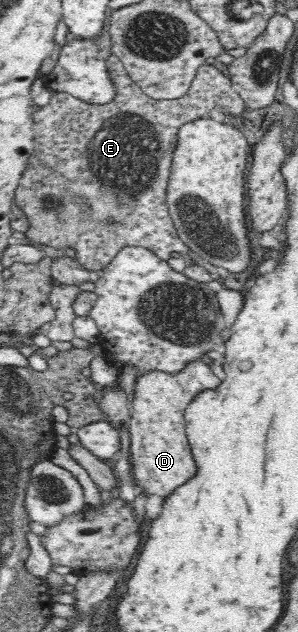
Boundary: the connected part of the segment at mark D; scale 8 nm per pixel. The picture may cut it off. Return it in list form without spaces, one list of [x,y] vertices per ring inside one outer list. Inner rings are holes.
[[[199,360],[189,362],[174,374],[153,370],[137,377],[128,430],[132,471],[138,492],[156,494],[165,499],[195,476],[195,459],[186,437],[185,410],[200,391],[219,386],[221,377],[217,370]]]

